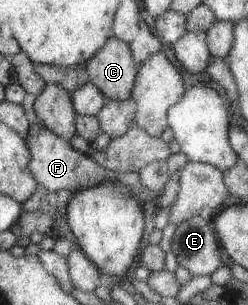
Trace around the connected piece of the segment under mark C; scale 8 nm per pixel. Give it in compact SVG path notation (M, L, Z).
M108 39L84 64L89 82L107 98L123 101L131 96L140 65L128 42Z

